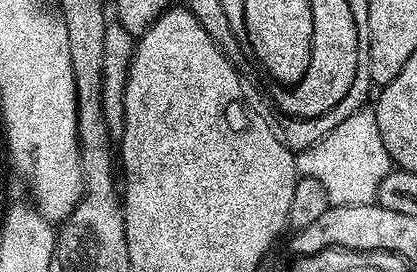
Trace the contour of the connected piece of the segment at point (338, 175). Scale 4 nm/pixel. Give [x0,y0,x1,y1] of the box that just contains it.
[295,107,392,205]

